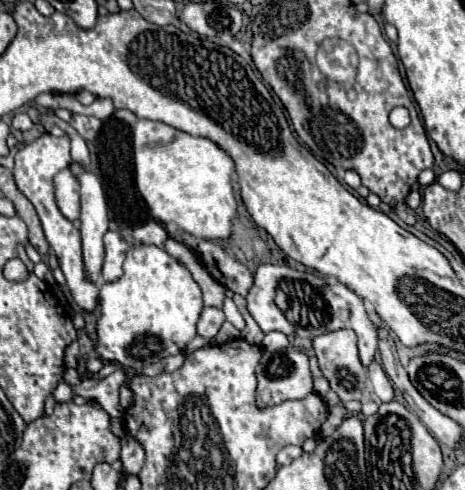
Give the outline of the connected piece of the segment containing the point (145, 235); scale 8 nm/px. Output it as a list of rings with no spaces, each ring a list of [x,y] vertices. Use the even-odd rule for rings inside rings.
[[[153,219],[145,221],[145,227],[133,227],[133,237],[139,243],[151,243],[157,247],[163,247],[163,241],[167,239],[167,231]]]

